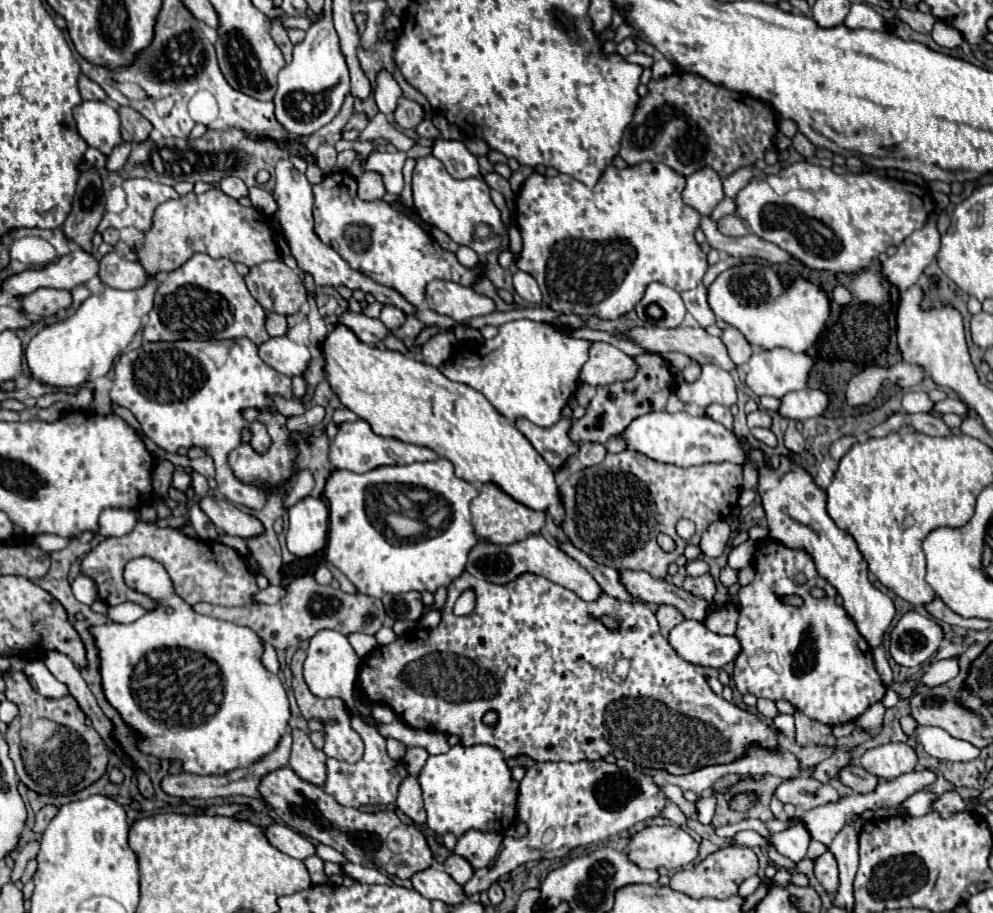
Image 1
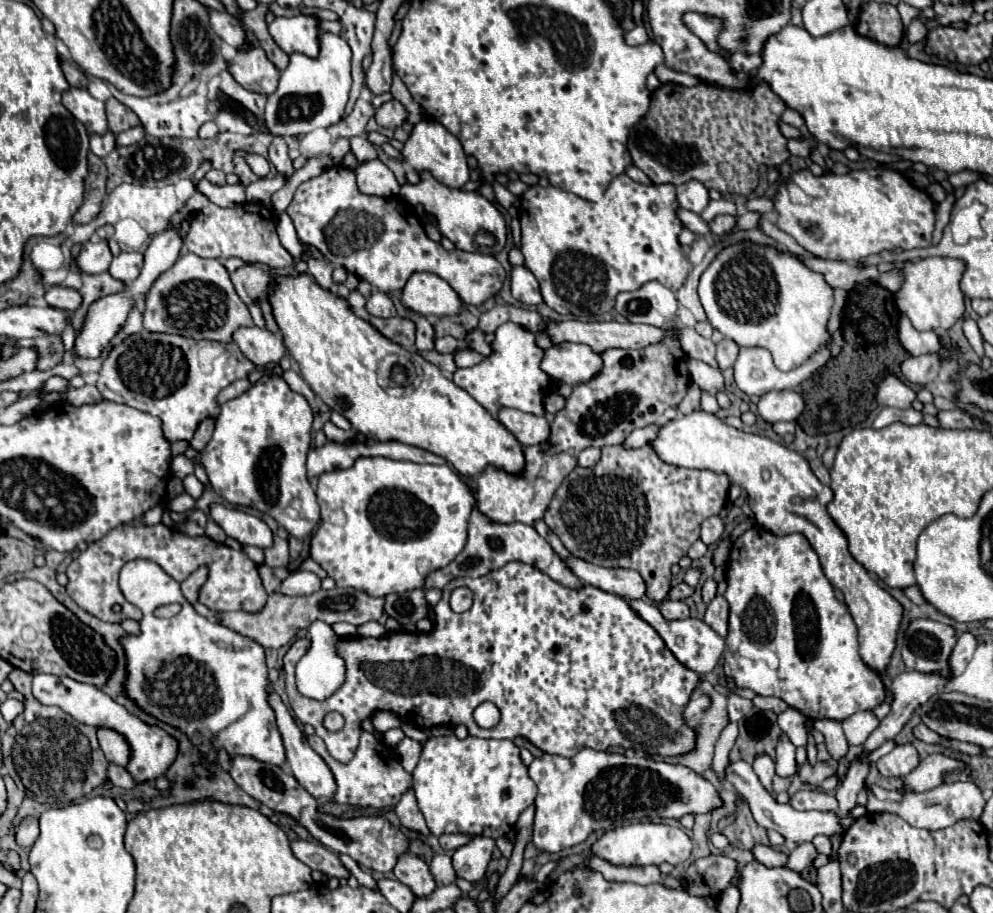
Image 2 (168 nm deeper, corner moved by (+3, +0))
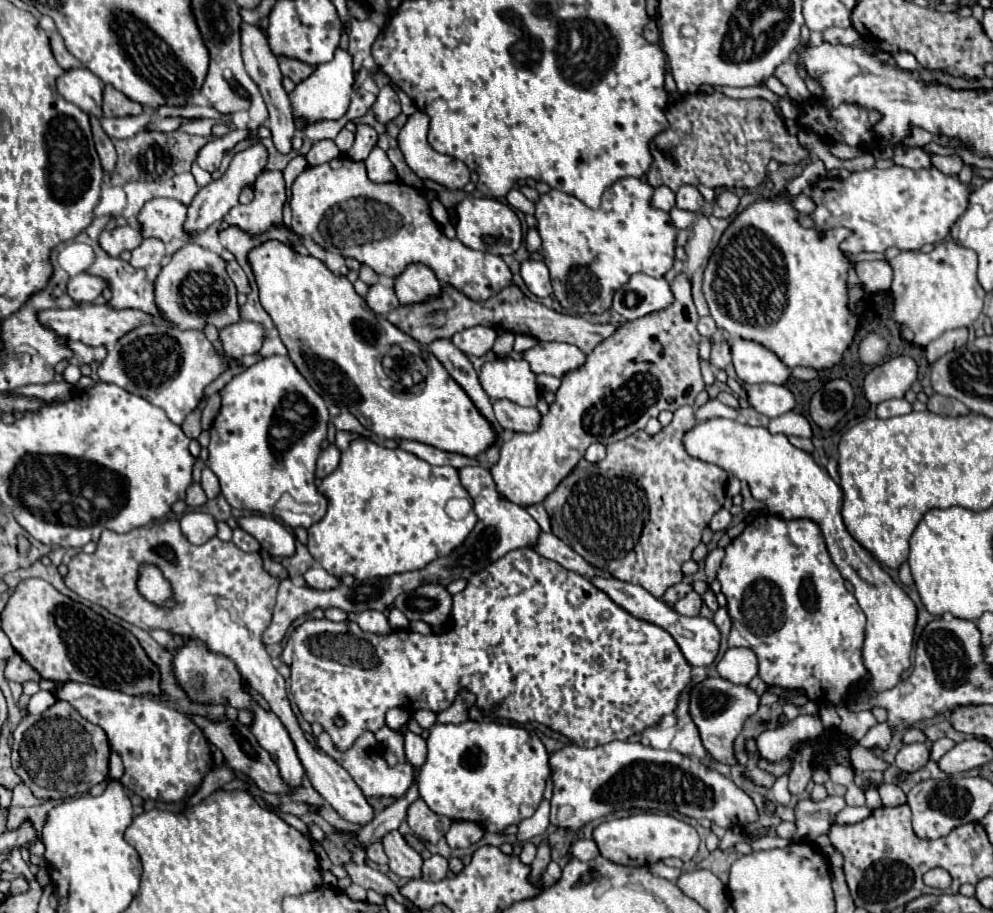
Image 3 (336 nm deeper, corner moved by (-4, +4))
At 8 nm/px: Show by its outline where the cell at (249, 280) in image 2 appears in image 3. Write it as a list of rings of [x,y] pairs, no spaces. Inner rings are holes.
[[[237,261],[227,263],[227,273],[229,273],[229,277],[233,279],[233,283],[235,283],[235,287],[237,287],[239,293],[245,293],[245,295],[247,295],[247,293],[251,291],[251,289],[249,289],[249,279],[247,279],[245,271],[239,267]]]

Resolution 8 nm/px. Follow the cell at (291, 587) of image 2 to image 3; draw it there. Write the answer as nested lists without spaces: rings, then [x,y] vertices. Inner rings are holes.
[[[319,565],[309,567],[303,577],[305,577],[305,583],[307,583],[311,589],[333,589],[333,587],[339,585],[337,577],[329,575],[329,573],[323,571],[323,567],[319,567]]]

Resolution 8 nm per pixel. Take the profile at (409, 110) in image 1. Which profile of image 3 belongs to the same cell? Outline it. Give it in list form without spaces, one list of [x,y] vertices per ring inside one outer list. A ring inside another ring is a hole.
[[[385,85],[379,95],[377,95],[377,101],[373,103],[371,107],[375,111],[375,117],[379,123],[389,123],[393,121],[399,113],[401,113],[401,103],[399,103],[399,97],[395,93],[395,89],[391,85]]]

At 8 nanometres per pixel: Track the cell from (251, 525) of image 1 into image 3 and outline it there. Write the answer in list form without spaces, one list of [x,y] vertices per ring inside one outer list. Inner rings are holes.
[[[249,515],[239,517],[237,523],[243,531],[253,535],[267,553],[277,557],[289,557],[295,553],[295,539],[279,521],[265,515]]]

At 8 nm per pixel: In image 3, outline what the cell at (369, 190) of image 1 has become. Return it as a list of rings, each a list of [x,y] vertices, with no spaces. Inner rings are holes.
[[[375,147],[371,151],[371,155],[365,159],[365,167],[367,167],[367,177],[373,183],[393,183],[393,181],[397,181],[397,171],[395,171],[393,163],[389,161],[387,153],[381,147]]]

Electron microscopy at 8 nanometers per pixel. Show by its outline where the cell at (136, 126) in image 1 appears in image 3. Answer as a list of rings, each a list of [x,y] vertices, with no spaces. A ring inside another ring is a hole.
[[[105,85],[103,113],[105,117],[129,117],[129,115],[141,115],[143,107],[137,101],[131,101],[127,95],[117,91],[115,87]]]

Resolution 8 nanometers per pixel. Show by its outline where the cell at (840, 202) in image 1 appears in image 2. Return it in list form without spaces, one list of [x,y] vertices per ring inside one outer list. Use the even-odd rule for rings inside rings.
[[[802,169],[792,175],[792,181],[812,197],[810,205],[796,205],[790,201],[790,195],[784,185],[780,185],[774,205],[778,213],[778,227],[790,233],[804,249],[818,255],[820,259],[834,261],[858,261],[862,257],[892,251],[896,247],[908,251],[916,247],[928,247],[932,241],[932,231],[936,223],[936,203],[930,195],[918,187],[914,187],[902,173],[892,169],[870,169],[870,171],[852,171],[848,175],[822,175],[816,177],[808,169]]]

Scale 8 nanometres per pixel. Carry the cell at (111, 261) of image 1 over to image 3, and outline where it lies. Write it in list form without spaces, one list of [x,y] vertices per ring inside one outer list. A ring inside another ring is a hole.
[[[145,239],[137,249],[131,251],[129,265],[133,265],[135,269],[145,269],[149,265],[161,263],[163,257],[165,257],[165,245],[159,243],[159,239]]]

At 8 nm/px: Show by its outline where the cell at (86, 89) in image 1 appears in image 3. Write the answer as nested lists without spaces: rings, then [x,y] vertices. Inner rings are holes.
[[[51,33],[51,49],[53,49],[53,55],[55,55],[57,63],[59,63],[65,71],[83,67],[83,63],[77,61],[77,59],[67,51],[67,47],[65,47],[65,43],[63,43],[63,39],[61,39],[59,33]]]

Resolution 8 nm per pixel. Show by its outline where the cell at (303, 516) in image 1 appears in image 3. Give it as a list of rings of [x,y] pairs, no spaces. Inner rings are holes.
[[[279,355],[267,357],[251,365],[245,373],[235,375],[231,383],[221,389],[221,397],[221,411],[211,427],[207,467],[219,477],[223,497],[235,509],[249,509],[265,515],[275,513],[289,527],[309,529],[327,510],[327,499],[315,485],[315,461],[321,451],[321,441],[327,437],[329,423],[325,401],[311,389],[293,361]]]

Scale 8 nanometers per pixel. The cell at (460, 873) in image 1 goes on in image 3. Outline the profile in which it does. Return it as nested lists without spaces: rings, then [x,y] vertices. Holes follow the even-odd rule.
[[[433,855],[423,863],[423,879],[425,881],[441,881],[449,873],[449,861],[443,855]]]

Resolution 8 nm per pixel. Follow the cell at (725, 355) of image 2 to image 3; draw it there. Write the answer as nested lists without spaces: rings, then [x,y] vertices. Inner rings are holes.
[[[727,341],[715,343],[711,349],[711,365],[717,369],[725,369],[731,363],[731,347]]]

